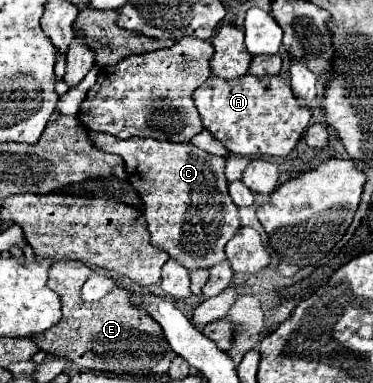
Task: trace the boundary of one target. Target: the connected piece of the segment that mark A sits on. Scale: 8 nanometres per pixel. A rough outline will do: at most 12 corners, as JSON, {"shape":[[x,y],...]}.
{"shape":[[210,75],[204,127],[236,155],[292,153],[312,111],[280,75]]}

